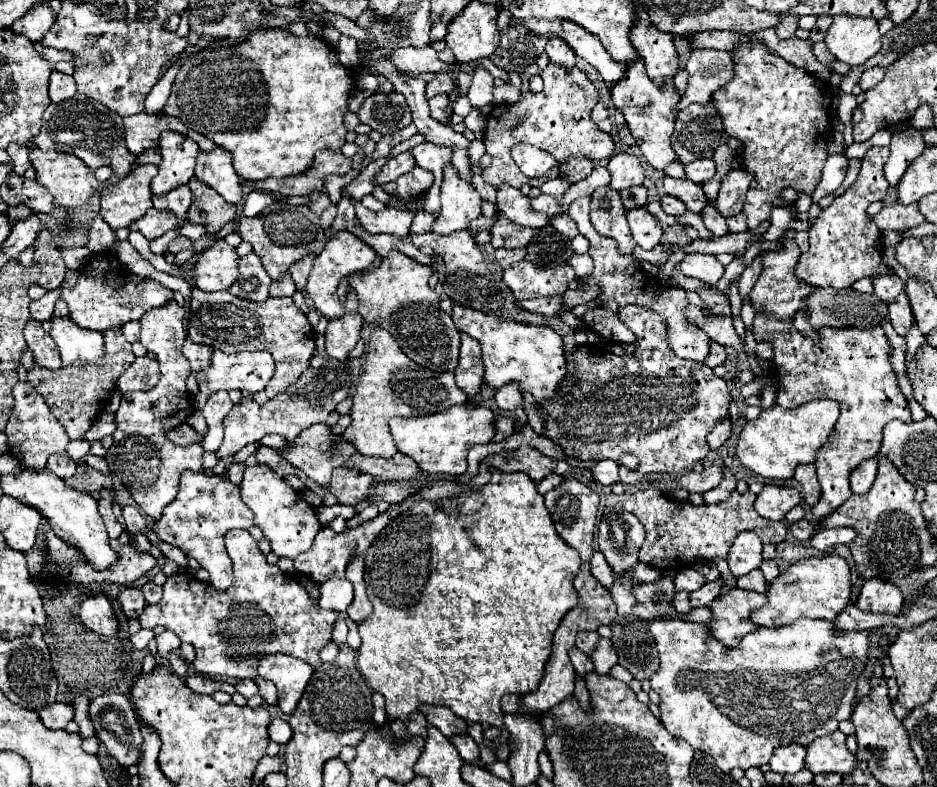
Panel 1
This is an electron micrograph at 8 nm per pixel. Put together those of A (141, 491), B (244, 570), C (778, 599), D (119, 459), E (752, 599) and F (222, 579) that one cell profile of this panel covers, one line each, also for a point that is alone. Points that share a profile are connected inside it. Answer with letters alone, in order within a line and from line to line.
A D
B
C
E
F

